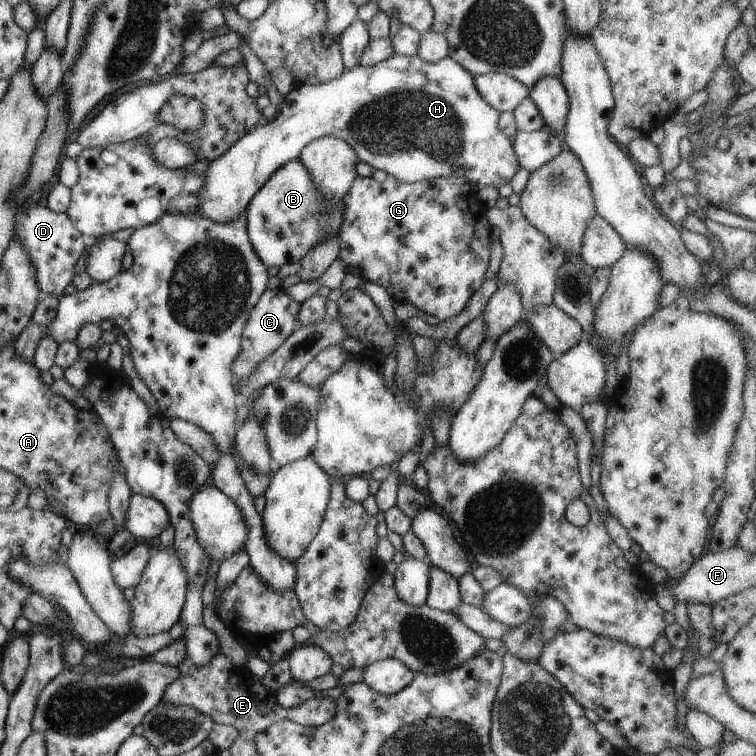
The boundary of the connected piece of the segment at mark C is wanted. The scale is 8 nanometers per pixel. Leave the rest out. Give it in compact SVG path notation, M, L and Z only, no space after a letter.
M281 287L265 289L261 293L260 300L255 303L248 314L241 334L240 349L231 364L233 390L235 390L235 384L241 382L241 378L247 378L249 374L253 374L253 368L269 354L273 354L285 338L298 327L296 316L299 305L300 303L291 299Z

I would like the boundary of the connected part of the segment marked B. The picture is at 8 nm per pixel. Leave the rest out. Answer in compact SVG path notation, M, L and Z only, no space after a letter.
M298 158L289 160L273 171L245 206L247 238L253 252L267 268L293 264L319 242L337 235L343 218L341 207L342 202L331 206L317 194L309 172Z

